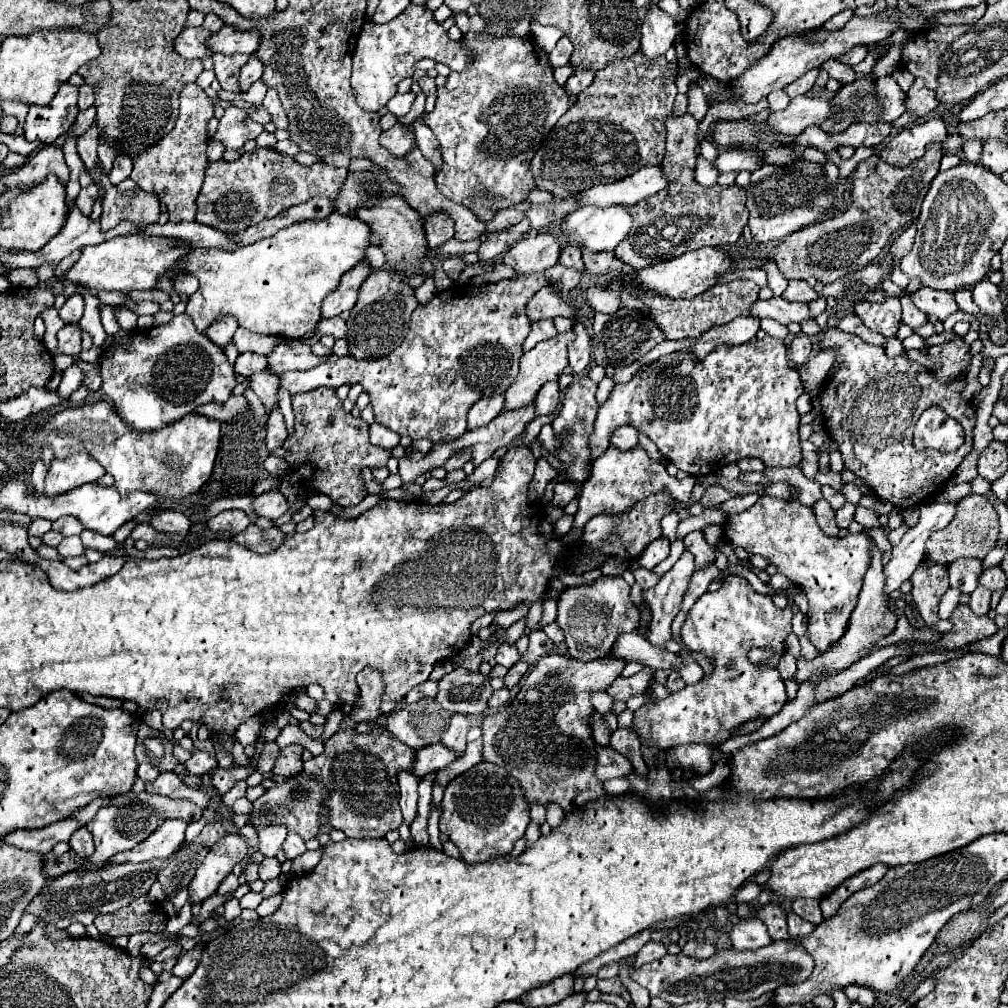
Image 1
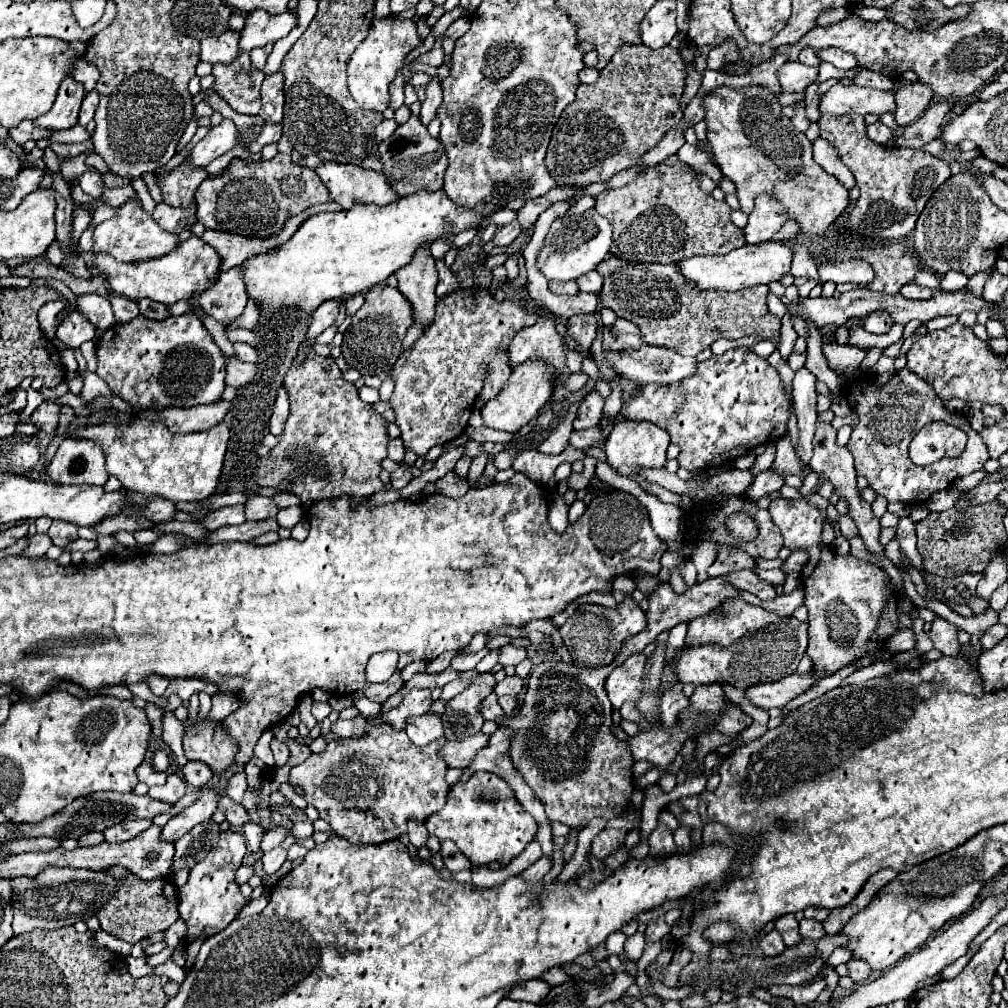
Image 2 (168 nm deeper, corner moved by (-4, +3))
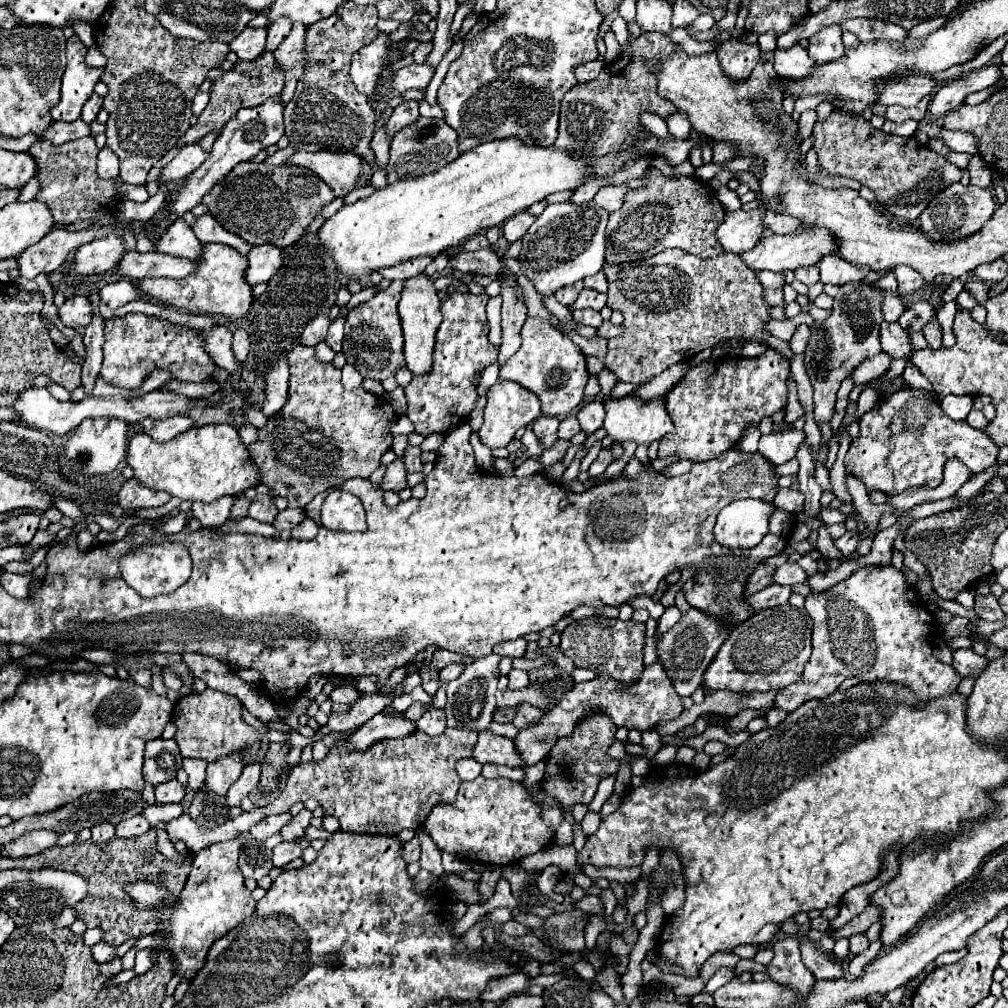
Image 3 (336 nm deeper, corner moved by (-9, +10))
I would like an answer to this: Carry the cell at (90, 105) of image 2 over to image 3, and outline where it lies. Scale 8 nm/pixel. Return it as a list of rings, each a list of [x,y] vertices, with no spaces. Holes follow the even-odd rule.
[[[93,93],[93,95],[91,95],[91,99],[89,99],[89,101],[85,103],[85,107],[83,107],[81,119],[83,119],[83,121],[87,121],[87,123],[93,123],[93,121],[97,119],[97,113],[99,113],[101,105],[103,105],[103,99],[101,99],[97,93]]]

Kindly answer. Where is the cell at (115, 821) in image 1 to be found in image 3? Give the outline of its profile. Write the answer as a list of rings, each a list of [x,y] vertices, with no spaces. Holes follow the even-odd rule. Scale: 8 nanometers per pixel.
[[[135,815],[135,817],[131,817],[131,819],[119,821],[119,823],[115,825],[115,829],[117,829],[117,837],[125,837],[125,839],[127,839],[127,837],[145,835],[145,833],[151,829],[151,825],[147,823],[145,817]]]

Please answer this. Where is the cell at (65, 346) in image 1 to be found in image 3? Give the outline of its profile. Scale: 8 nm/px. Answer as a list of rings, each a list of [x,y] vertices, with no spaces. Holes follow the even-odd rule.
[[[73,295],[69,297],[63,307],[59,309],[59,317],[67,327],[83,327],[91,323],[93,307],[87,295]]]

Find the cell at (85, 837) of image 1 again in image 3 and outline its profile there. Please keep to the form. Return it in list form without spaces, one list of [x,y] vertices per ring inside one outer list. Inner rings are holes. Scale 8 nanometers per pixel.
[[[99,823],[99,825],[95,825],[91,829],[91,833],[93,833],[91,841],[95,841],[95,843],[107,843],[109,839],[113,839],[115,827],[111,823]]]

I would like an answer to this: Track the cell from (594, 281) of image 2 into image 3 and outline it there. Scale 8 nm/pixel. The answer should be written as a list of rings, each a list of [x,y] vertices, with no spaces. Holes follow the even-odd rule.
[[[599,271],[597,275],[591,275],[587,279],[583,279],[585,287],[587,289],[593,289],[593,291],[599,291],[599,293],[607,293],[607,277],[603,271]]]

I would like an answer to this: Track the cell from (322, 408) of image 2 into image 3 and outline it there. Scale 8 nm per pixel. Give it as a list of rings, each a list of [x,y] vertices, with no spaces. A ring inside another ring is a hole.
[[[297,345],[289,353],[289,371],[287,403],[267,419],[263,429],[257,429],[257,439],[249,445],[249,451],[263,475],[263,483],[285,497],[289,507],[303,509],[315,495],[325,493],[329,487],[339,487],[353,477],[365,479],[381,465],[383,453],[389,451],[393,443],[391,427],[397,421],[397,413],[385,399],[367,393],[363,387],[345,391],[341,385],[341,369],[335,369],[331,363],[315,361],[313,347]]]

